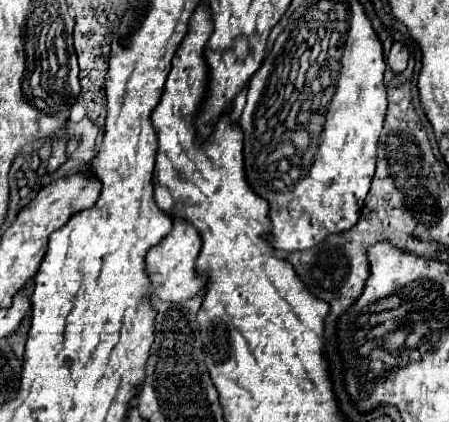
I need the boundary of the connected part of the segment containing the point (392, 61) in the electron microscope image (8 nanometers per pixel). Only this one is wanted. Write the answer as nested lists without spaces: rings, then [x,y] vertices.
[[[395,42],[395,44],[391,46],[389,56],[387,56],[387,66],[397,74],[397,72],[403,72],[403,70],[407,68],[407,60],[409,60],[407,48],[405,48],[403,44]]]

